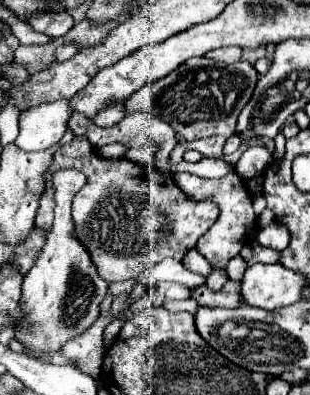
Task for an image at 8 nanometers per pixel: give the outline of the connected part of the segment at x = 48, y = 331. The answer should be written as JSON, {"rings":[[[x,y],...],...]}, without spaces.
{"rings":[[[60,170],[52,178],[56,188],[54,222],[48,230],[46,244],[38,254],[38,260],[24,276],[22,304],[28,314],[28,330],[18,330],[16,338],[34,352],[56,352],[64,342],[82,334],[100,314],[100,302],[106,296],[108,284],[98,276],[96,264],[88,250],[78,242],[74,234],[74,218],[70,214],[74,194],[86,184],[86,176],[78,170]]]}

